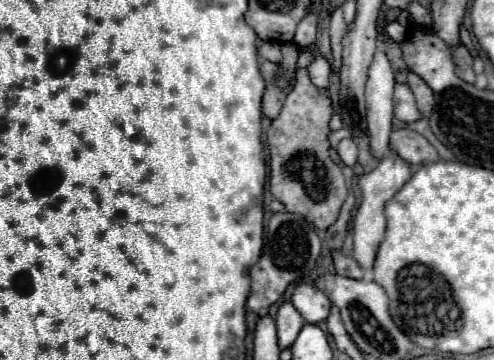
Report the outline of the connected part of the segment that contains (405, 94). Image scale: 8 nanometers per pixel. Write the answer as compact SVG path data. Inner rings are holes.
M401 83L395 85L393 103L395 103L395 117L407 125L415 123L423 117L423 115L419 115L419 109L415 107L415 97L407 85L401 85Z

